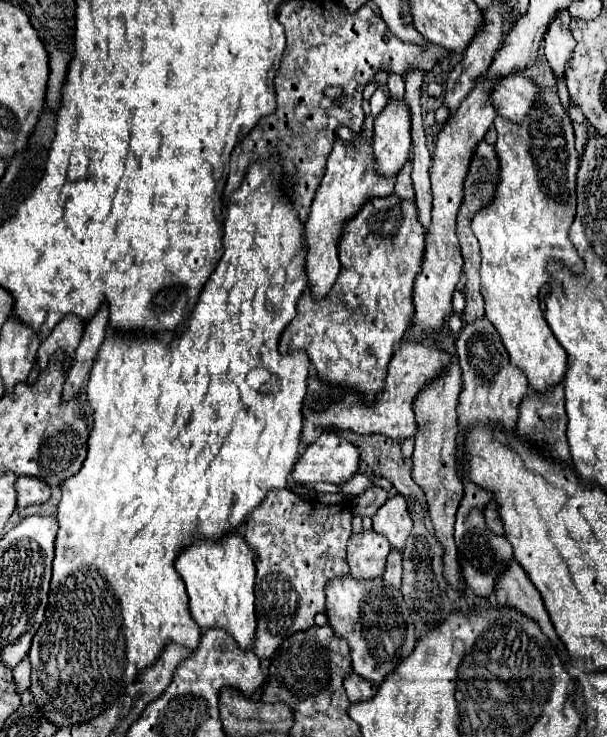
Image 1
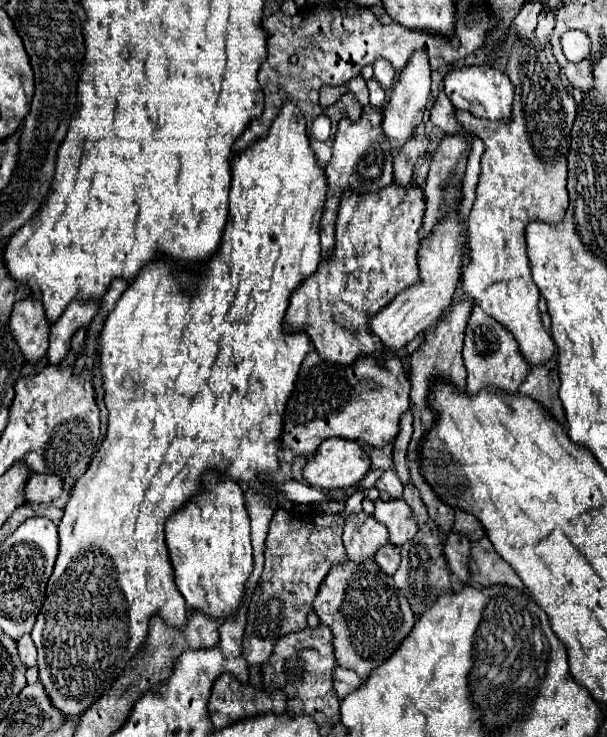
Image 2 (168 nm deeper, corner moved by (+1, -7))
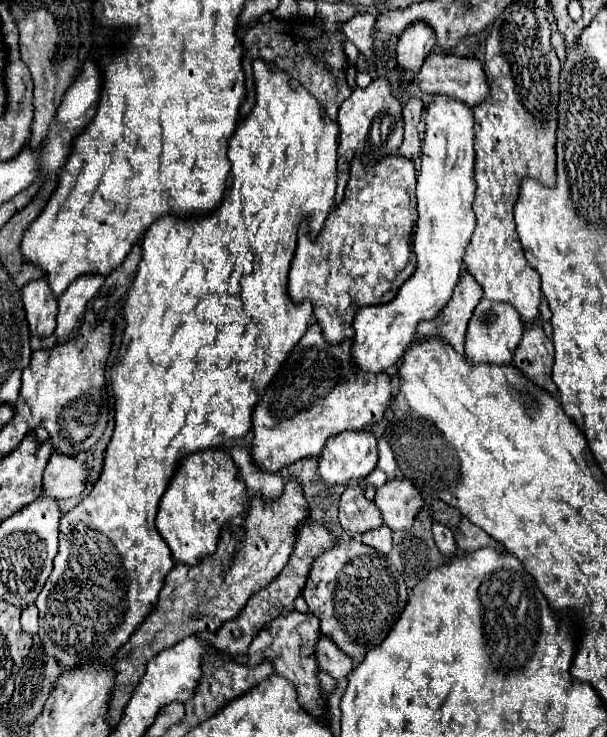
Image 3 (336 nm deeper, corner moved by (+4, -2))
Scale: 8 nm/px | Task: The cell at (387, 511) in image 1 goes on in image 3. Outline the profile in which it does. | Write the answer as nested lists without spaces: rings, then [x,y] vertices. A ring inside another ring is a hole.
[[[393,479],[377,489],[375,505],[379,507],[385,525],[391,531],[401,531],[413,525],[413,519],[423,505],[423,497],[407,479]]]

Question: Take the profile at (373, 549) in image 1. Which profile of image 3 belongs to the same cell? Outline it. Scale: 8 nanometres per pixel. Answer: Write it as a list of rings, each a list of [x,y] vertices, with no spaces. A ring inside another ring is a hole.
[[[349,485],[339,501],[339,523],[353,535],[367,533],[383,525],[381,513],[373,501],[367,501],[361,487]]]

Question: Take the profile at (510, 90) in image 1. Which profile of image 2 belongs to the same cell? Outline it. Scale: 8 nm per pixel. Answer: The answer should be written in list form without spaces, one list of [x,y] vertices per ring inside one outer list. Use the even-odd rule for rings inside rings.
[[[464,66],[448,72],[444,76],[444,92],[456,110],[466,110],[478,118],[500,120],[508,118],[512,110],[512,82],[508,82],[504,72],[492,66]]]

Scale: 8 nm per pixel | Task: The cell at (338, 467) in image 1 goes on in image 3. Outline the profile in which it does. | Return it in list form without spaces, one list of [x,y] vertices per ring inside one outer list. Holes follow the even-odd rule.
[[[345,431],[329,437],[319,459],[319,477],[329,485],[363,479],[377,467],[377,439],[369,431]]]

